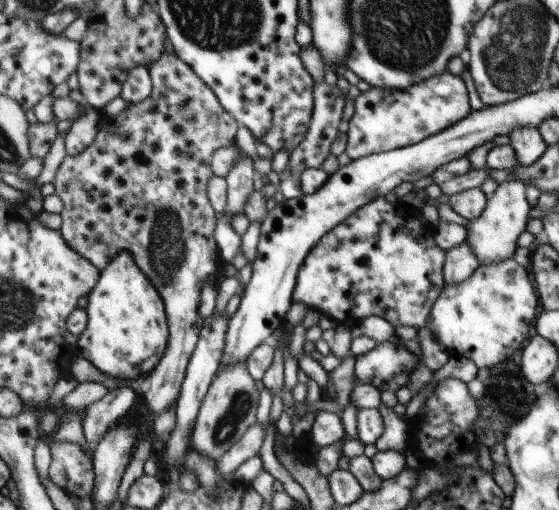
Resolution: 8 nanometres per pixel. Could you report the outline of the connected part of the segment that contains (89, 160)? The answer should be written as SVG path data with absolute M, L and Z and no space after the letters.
M165 51L162 56L160 56L158 62L152 62L152 66L149 68L149 74L153 85L152 94L140 103L130 103L130 108L128 108L128 110L122 110L122 112L116 114L114 118L102 118L98 135L93 144L90 144L85 152L82 152L76 157L70 157L67 154L52 183L54 187L56 187L55 194L58 194L59 198L63 200L63 213L61 214L62 228L60 232L68 246L75 252L78 252L80 256L84 256L88 262L94 264L98 271L104 270L104 266L112 260L112 257L119 254L121 251L130 253L132 259L136 262L136 266L144 272L145 276L148 276L148 279L152 282L152 285L162 298L167 318L168 346L166 346L166 350L164 350L164 356L162 356L160 362L156 364L156 368L148 375L145 390L141 394L144 404L149 411L148 413L159 417L164 410L168 410L170 406L177 404L184 376L186 375L190 358L196 349L196 342L198 342L198 336L203 326L203 320L200 318L200 314L198 314L202 285L210 274L215 274L217 272L216 268L218 268L218 266L216 266L216 256L218 256L219 248L216 244L216 240L214 240L217 213L214 211L214 208L212 208L212 204L207 196L209 181L215 176L212 171L211 159L217 149L229 147L234 143L236 132L240 125L236 123L236 120L220 105L216 94L210 89L210 86L204 84L189 66L182 62L180 58L177 58L174 53L172 54L172 52Z

